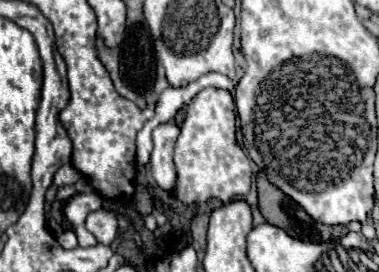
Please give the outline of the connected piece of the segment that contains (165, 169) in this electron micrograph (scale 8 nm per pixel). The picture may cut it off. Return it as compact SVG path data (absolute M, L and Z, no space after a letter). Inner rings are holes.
M174 122L164 123L152 132L153 152L150 157L150 169L158 187L168 193L174 193L176 170L173 161L174 147L180 127Z

